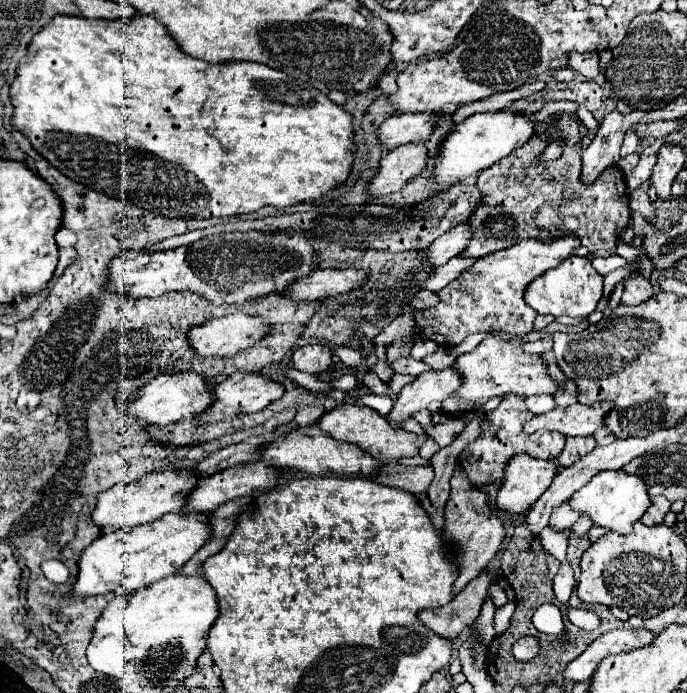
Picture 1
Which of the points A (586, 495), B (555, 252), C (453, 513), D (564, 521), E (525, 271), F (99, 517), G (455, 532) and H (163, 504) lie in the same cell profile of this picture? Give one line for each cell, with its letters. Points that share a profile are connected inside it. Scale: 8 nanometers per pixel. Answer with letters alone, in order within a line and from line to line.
A
B E
C G
D
F H

